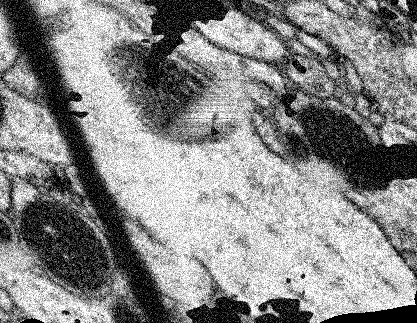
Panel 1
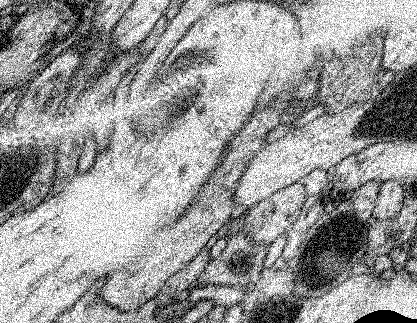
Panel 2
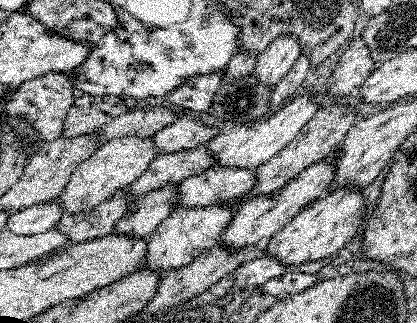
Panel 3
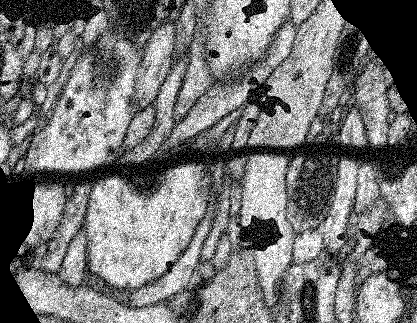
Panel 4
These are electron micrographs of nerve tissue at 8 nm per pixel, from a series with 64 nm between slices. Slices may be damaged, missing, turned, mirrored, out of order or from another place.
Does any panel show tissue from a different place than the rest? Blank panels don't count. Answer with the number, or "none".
3

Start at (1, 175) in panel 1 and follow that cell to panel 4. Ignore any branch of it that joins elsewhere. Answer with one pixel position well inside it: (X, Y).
(380, 305)

